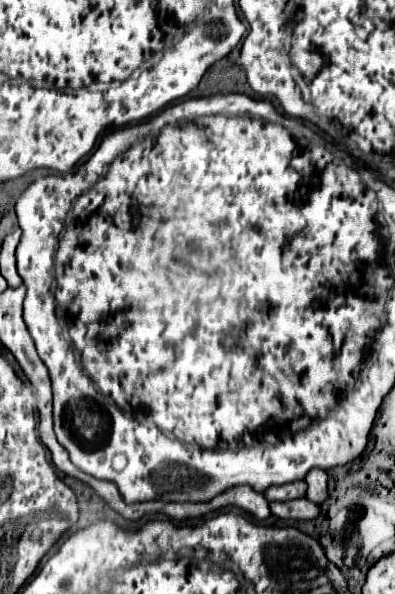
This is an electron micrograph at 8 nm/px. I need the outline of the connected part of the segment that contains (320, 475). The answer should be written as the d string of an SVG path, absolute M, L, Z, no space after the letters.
M310 471L310 473L308 473L308 479L306 479L306 483L308 483L308 493L306 493L306 497L308 497L312 503L320 505L320 503L324 503L324 501L328 499L326 481L328 481L328 477L326 477L324 471Z

